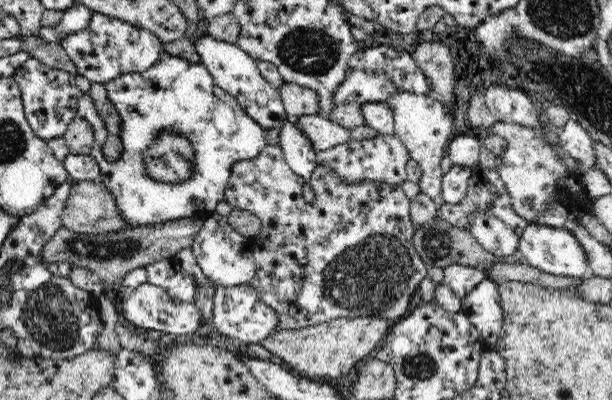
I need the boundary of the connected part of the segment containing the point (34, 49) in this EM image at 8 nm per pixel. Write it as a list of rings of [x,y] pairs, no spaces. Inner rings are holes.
[[[19,36],[22,38],[21,50],[29,52],[29,56],[42,60],[44,64],[55,69],[71,72],[73,75],[78,74],[78,68],[75,62],[67,55],[67,52],[61,44],[47,44],[38,36],[30,37]]]

